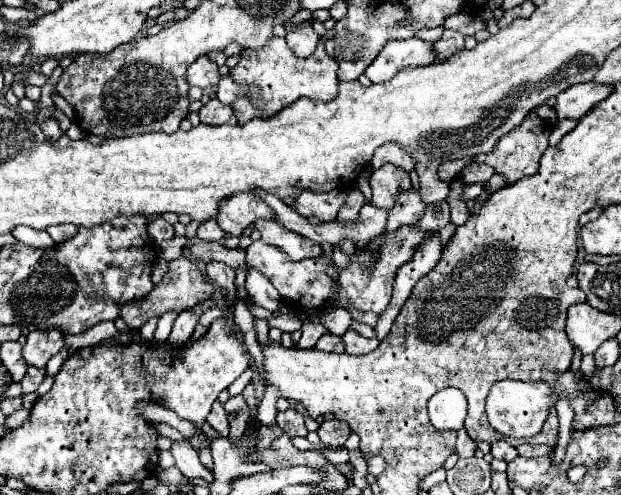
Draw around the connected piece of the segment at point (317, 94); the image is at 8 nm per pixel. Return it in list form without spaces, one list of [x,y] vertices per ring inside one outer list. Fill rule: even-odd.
[[[273,37],[265,49],[243,49],[239,63],[231,69],[231,79],[241,87],[235,103],[231,105],[235,111],[238,123],[245,125],[247,121],[261,117],[267,119],[281,111],[283,107],[291,105],[299,97],[309,97],[315,101],[333,101],[339,93],[339,79],[337,79],[337,61],[325,51],[323,39],[319,41],[315,53],[307,59],[299,59],[291,53],[285,39]],[[255,85],[259,89],[259,99],[251,99],[247,87]]]

